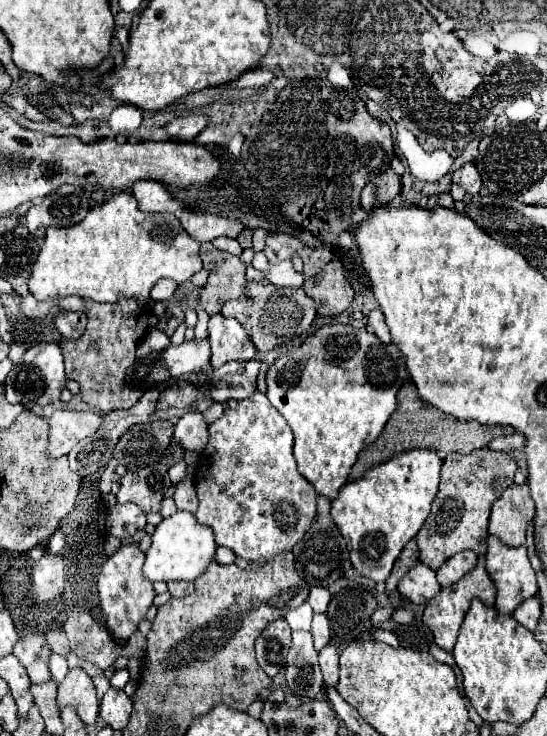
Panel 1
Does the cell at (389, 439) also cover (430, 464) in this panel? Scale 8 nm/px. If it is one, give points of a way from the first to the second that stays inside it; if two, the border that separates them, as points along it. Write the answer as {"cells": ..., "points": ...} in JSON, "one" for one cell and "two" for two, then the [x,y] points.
{"cells":"two","points":[[348,482],[360,479],[367,469],[379,463],[384,463],[395,455],[411,449],[431,449],[442,460]]}

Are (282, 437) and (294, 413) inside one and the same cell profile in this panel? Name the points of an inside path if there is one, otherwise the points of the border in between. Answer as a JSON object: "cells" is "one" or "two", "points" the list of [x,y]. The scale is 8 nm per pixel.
{"cells":"two","points":[[266,393],[271,405],[277,408],[277,411],[283,415],[285,421],[291,426],[294,435],[293,453],[297,462],[297,469],[311,484]]}

